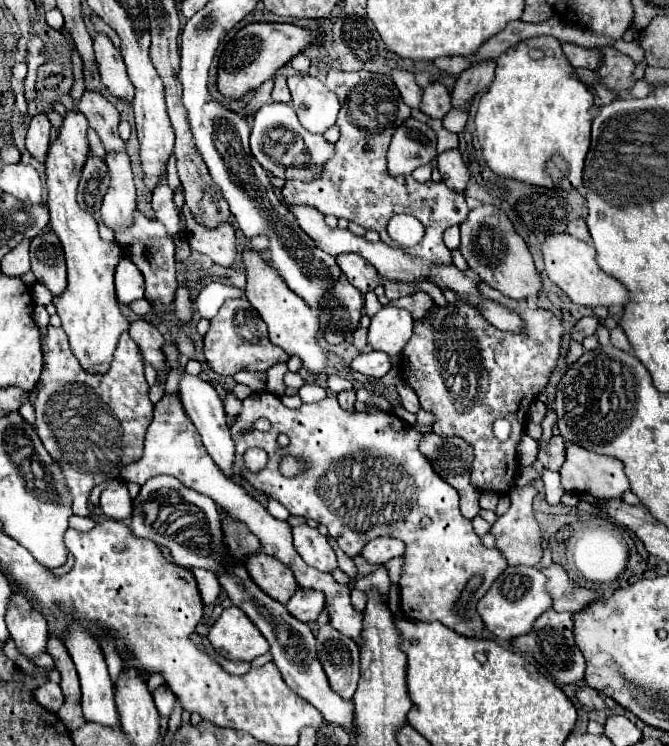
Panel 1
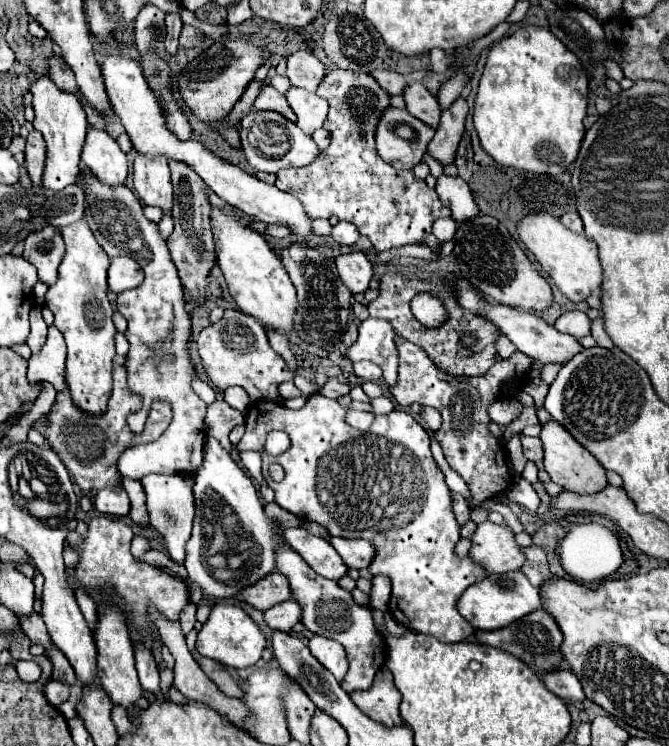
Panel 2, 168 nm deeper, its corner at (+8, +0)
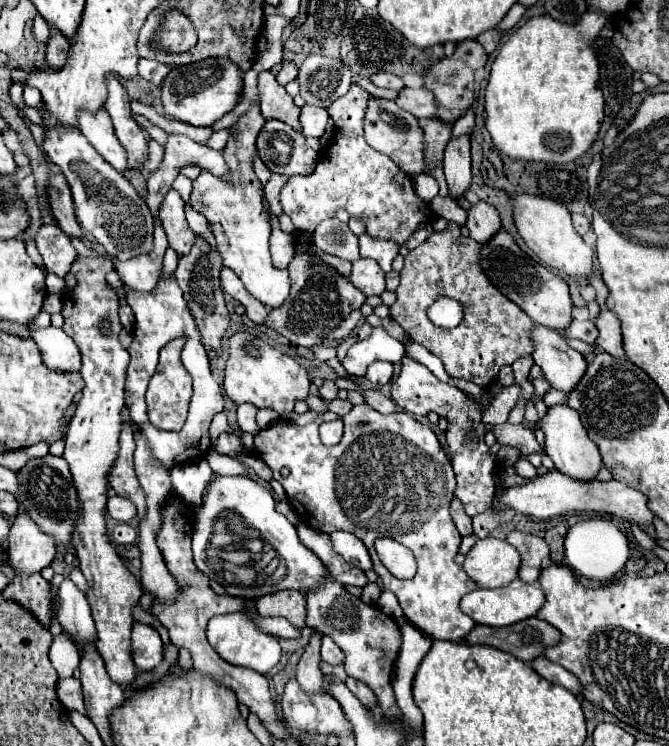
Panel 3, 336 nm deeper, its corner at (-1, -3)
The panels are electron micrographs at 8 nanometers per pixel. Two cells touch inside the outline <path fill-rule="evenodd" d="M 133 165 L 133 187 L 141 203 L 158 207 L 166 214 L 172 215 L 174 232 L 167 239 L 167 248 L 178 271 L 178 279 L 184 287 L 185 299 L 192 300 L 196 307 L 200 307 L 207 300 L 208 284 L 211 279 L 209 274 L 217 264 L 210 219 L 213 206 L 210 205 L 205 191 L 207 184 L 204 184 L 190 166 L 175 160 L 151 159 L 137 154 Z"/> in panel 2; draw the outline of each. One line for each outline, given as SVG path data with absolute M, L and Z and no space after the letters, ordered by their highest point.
M137 154L133 163L135 194L143 205L162 209L166 214L173 212L173 186L169 161L151 159Z
M169 160L171 183L173 186L174 232L167 239L167 248L172 263L178 271L178 279L185 290L185 299L192 300L196 307L202 306L208 292L210 271L217 264L215 242L211 230L210 213L212 207L205 188L207 184L186 164Z

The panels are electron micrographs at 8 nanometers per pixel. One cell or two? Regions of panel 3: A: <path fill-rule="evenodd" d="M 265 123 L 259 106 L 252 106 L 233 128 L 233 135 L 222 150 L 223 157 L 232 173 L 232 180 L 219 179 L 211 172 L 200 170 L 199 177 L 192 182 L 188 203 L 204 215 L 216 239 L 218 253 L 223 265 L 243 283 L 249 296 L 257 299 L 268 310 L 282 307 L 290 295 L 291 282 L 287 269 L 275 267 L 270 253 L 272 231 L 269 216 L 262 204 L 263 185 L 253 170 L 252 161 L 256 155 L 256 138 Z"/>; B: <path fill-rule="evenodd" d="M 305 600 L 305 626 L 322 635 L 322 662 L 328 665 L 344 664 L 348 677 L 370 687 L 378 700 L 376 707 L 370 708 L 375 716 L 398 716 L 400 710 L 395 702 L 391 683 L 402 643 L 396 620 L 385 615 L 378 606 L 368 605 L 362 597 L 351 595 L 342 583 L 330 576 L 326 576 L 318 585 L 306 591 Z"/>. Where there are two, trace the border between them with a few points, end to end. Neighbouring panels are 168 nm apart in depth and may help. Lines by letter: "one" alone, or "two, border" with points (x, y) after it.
A: one
B: two, border (322, 636), (328, 636), (342, 650), (344, 664)

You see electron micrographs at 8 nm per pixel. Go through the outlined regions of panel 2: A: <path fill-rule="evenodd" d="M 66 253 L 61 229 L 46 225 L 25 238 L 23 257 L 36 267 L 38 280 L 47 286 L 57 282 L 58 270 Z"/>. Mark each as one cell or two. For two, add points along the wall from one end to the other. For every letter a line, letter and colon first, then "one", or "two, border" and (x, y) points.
A: one

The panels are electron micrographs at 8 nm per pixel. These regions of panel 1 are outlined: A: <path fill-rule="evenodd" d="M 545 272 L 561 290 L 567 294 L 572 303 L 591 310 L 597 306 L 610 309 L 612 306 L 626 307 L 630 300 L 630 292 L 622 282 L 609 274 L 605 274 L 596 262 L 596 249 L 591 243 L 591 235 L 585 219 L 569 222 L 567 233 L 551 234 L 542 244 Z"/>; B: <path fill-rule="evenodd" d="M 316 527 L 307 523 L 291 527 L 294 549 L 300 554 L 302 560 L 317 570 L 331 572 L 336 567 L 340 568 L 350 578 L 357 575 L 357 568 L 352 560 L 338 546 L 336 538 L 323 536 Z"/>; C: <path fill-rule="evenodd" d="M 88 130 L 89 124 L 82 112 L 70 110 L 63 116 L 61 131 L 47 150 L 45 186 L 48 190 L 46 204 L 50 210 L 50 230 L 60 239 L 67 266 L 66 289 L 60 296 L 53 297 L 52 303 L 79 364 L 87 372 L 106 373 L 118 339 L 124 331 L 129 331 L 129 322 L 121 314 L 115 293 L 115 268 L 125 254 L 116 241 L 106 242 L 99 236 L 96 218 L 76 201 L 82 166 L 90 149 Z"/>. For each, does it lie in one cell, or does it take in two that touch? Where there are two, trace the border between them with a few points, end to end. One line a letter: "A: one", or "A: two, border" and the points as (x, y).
A: two, border (566, 233), (578, 238), (590, 243)
B: two, border (326, 536), (336, 556), (337, 566)
C: one

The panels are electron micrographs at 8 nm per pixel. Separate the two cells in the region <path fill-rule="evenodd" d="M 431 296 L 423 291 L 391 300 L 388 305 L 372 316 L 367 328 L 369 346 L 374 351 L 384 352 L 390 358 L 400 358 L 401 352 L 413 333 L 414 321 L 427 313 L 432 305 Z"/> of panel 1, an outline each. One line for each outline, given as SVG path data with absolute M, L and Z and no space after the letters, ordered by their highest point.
M423 291L416 294L399 298L398 300L391 300L391 305L397 305L398 308L405 308L412 314L414 321L419 320L425 313L427 313L428 306L432 305L431 296Z
M382 305L382 309L372 316L370 326L367 328L367 339L369 346L374 351L384 352L390 358L400 358L401 352L413 333L414 317L405 308L398 308L397 305Z

